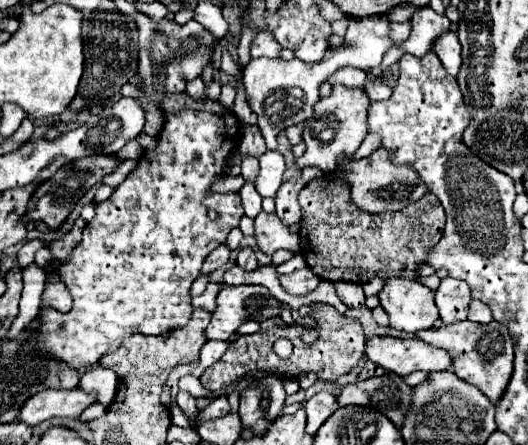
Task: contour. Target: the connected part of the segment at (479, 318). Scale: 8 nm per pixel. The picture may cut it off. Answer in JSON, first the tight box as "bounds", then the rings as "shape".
{"bounds":[468,299,492,323],"shape":[[[474,299],[470,303],[470,309],[468,309],[468,319],[474,321],[474,323],[490,323],[492,321],[492,313],[490,313],[486,303]]]}

